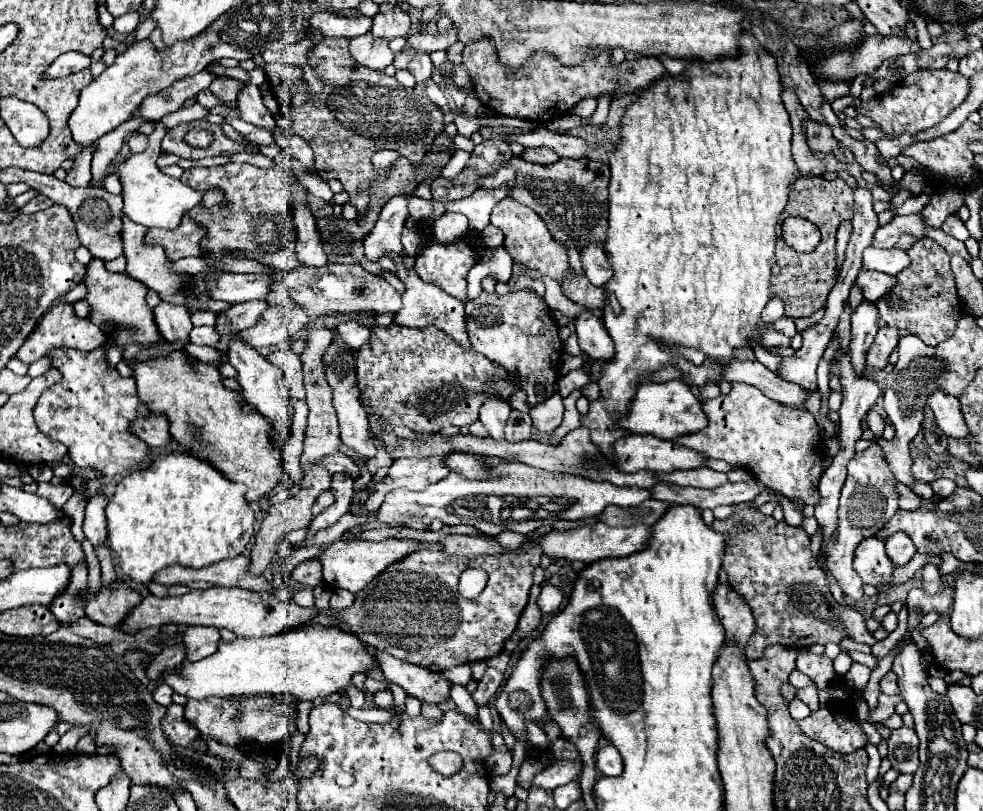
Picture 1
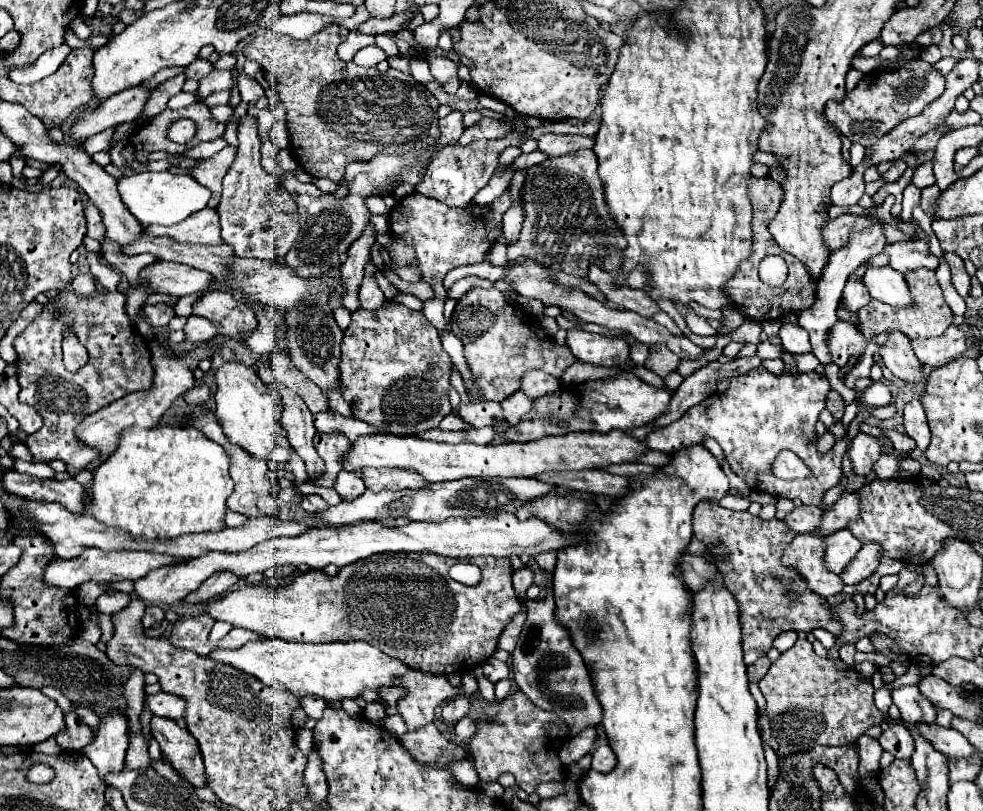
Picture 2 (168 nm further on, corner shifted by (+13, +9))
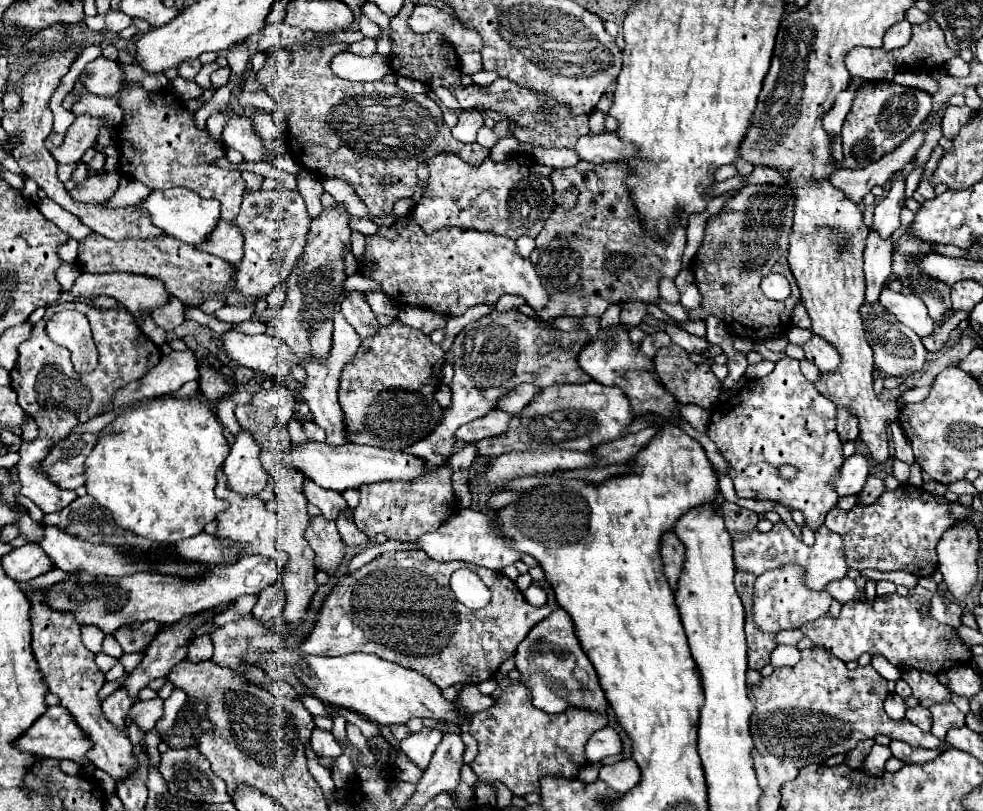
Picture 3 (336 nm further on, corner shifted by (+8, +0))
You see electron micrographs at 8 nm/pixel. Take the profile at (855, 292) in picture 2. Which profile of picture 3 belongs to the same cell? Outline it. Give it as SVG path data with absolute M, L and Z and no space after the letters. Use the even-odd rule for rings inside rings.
M870 232L866 238L864 250L864 274L866 274L866 302L876 302L886 278L892 272L892 242L880 240L876 232Z

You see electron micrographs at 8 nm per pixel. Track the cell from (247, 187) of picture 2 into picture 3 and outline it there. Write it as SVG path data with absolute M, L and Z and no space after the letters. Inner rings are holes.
M244 190L244 200L240 206L240 214L234 224L240 228L244 236L244 258L238 264L238 282L236 288L244 290L246 296L266 296L272 288L284 282L306 246L306 234L310 228L310 216L304 204L304 198L296 190Z

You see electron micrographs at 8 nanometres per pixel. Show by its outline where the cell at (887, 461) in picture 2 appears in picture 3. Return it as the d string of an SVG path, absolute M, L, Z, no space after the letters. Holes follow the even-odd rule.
M868 476L866 484L864 484L864 492L860 494L860 504L872 504L880 498L880 494L886 492L884 480L878 476Z

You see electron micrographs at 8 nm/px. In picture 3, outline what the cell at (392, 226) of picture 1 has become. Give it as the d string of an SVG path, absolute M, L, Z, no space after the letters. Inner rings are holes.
M360 290L346 292L346 298L342 302L342 314L346 322L358 332L360 338L368 338L372 336L372 332L380 328L370 304L366 302L366 292Z

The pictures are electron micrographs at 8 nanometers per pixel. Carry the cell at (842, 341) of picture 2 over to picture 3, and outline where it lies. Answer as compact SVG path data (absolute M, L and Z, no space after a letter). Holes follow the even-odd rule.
M812 336L804 344L804 352L806 358L820 368L820 372L834 372L840 366L840 352L820 336Z

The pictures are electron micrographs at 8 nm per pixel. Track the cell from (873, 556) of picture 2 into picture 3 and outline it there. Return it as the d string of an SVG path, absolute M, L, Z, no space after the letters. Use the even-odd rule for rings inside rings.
M844 576L840 580L834 580L824 590L828 590L840 604L846 604L850 600L860 600L860 588L856 586L856 580L850 576Z

